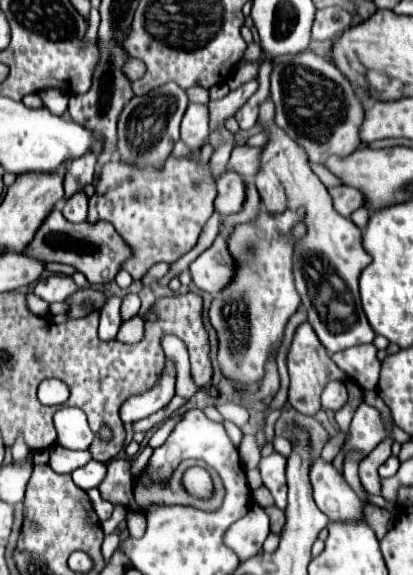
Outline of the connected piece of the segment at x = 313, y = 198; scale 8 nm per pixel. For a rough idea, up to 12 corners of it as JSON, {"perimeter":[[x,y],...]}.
{"perimeter":[[275,127],[255,177],[271,215],[305,209],[295,289],[329,353],[371,343],[361,229]]}

